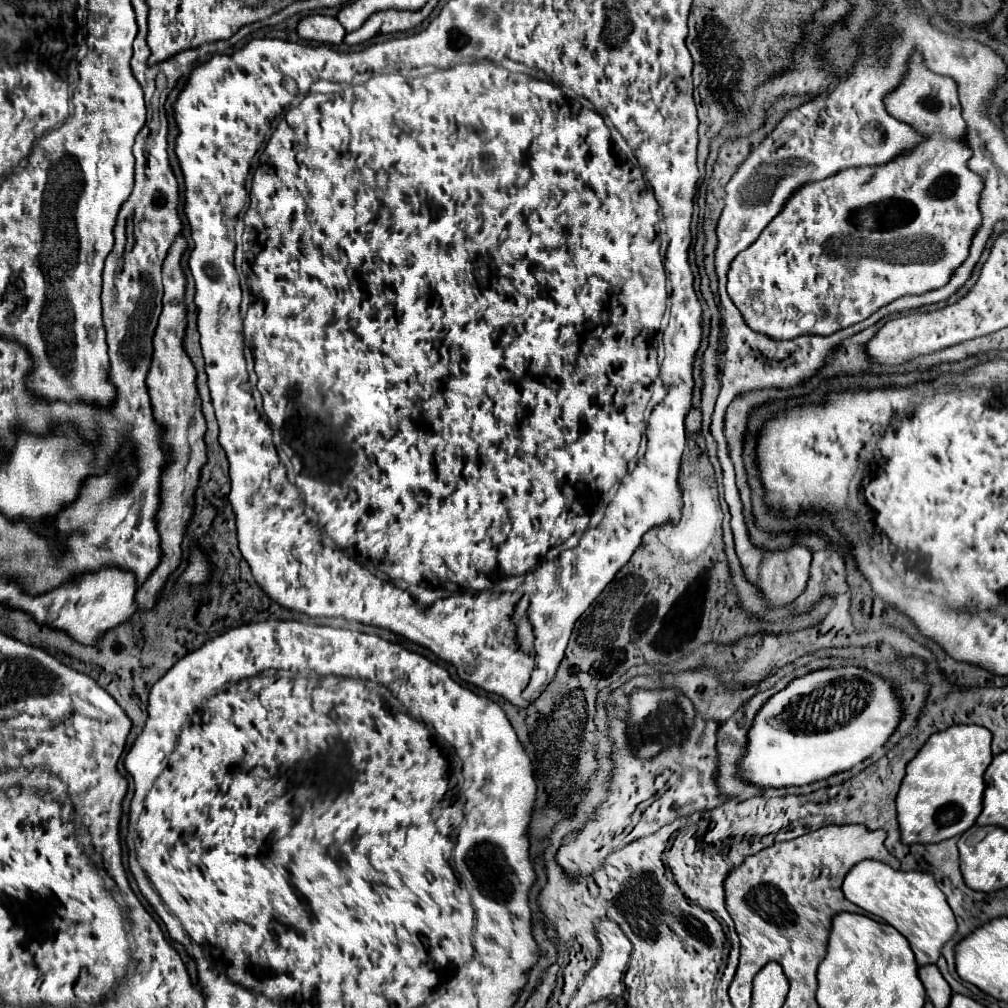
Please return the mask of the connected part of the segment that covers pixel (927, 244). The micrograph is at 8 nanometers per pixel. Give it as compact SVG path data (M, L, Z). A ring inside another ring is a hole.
M913 52L909 62L907 62L907 72L905 78L901 80L901 84L897 86L897 90L889 92L885 96L885 108L889 110L889 114L893 114L897 120L913 126L915 130L923 132L925 138L919 142L919 146L915 146L911 152L901 154L897 158L893 158L893 162L887 162L885 166L859 166L859 168L849 168L849 170L841 170L825 180L817 180L817 182L807 182L805 188L799 188L797 192L793 192L793 196L789 198L789 202L785 202L783 210L773 218L773 222L769 222L769 226L759 234L759 238L747 246L741 254L735 256L735 260L731 262L729 268L729 296L733 300L733 304L741 310L747 326L755 332L767 334L775 340L789 340L795 336L803 336L803 334L821 334L821 336L829 336L841 328L847 328L851 324L857 324L865 318L869 318L873 312L877 312L881 306L887 306L889 302L901 298L901 296L909 296L909 294L925 294L929 290L937 290L945 284L949 284L949 278L953 276L953 272L965 262L965 258L969 256L969 246L973 236L977 234L979 226L981 226L981 212L979 212L979 200L981 200L981 190L983 190L983 178L979 174L973 174L967 166L967 160L971 158L971 150L967 148L965 142L965 132L967 132L967 124L961 118L961 104L959 104L959 92L957 92L957 82L949 76L939 76L927 70L925 60L919 52Z

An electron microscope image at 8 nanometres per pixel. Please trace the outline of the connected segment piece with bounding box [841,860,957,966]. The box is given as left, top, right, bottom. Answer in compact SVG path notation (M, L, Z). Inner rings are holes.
M861 860L849 870L849 874L845 874L841 890L849 902L897 928L907 938L919 966L935 964L941 956L943 944L957 930L957 922L945 894L937 888L935 878L927 872L903 872L893 870L883 862Z

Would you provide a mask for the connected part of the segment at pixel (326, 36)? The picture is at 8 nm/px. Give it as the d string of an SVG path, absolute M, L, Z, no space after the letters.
M313 14L307 16L299 22L297 26L297 34L307 40L307 42L319 42L319 44L333 44L339 46L345 38L345 28L339 24L337 18L331 16L321 16L321 14Z

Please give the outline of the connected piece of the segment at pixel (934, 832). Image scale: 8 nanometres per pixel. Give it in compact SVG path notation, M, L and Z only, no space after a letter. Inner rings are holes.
M951 726L945 732L933 734L917 756L909 762L901 790L897 794L897 818L903 844L933 844L969 830L981 814L983 800L983 774L991 764L991 734L981 726Z

